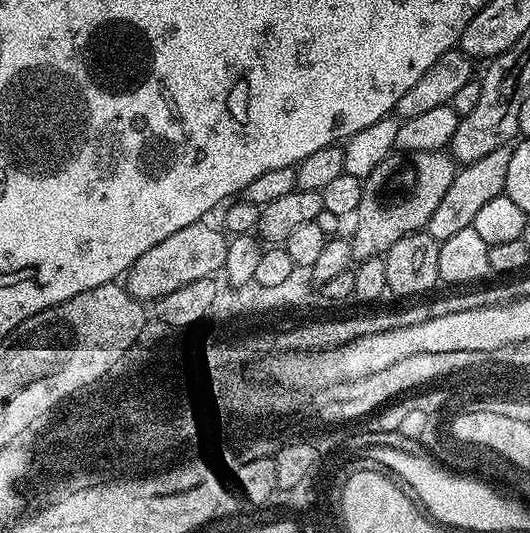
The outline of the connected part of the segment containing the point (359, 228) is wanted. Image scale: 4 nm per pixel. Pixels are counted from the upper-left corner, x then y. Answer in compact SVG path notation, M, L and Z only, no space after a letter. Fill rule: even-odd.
M392 151L387 158L377 164L372 173L363 179L363 194L357 211L353 214L355 234L349 240L353 247L355 261L360 262L370 257L383 257L397 239L405 239L405 235L426 230L433 211L437 211L437 203L441 203L449 185L453 183L457 172L457 162L450 152L437 151Z

